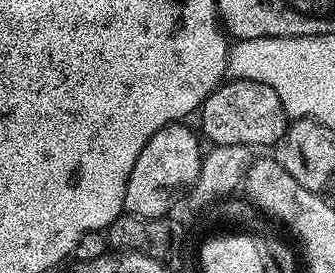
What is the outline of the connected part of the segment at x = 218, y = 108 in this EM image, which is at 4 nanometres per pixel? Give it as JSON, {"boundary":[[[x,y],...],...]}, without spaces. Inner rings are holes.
{"boundary":[[[256,80],[223,81],[222,85],[203,100],[200,107],[202,114],[202,130],[200,134],[207,143],[215,146],[267,146],[273,148],[284,136],[288,119],[284,112],[284,104],[280,104],[280,96],[268,88],[268,84],[260,84]]]}

